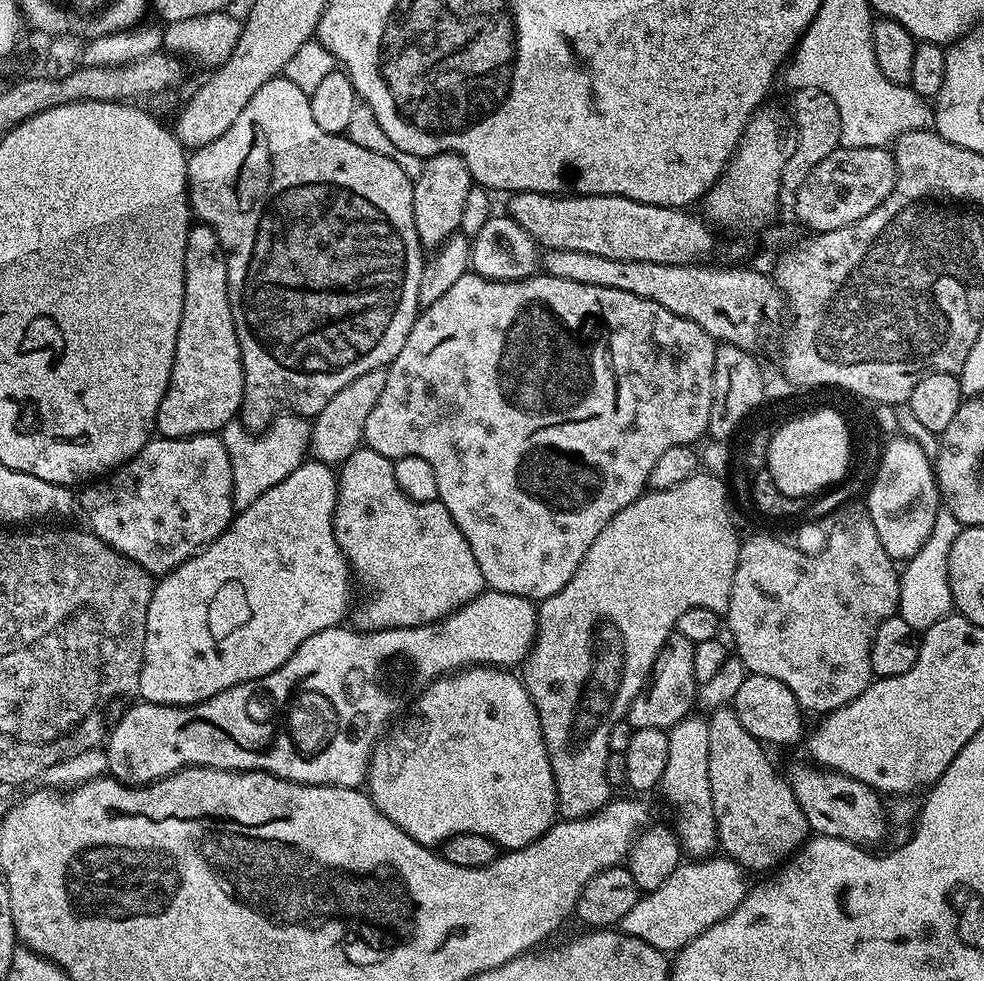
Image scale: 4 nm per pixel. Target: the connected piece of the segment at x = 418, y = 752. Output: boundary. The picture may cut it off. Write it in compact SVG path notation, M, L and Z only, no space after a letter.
M473 666L445 674L439 680L435 680L425 692L420 693L419 703L420 716L416 712L410 713L411 711L409 711L403 719L393 723L372 752L372 760L368 764L366 791L371 796L376 809L386 818L390 818L390 822L394 822L394 826L398 826L403 832L410 834L410 838L414 838L414 842L429 846L443 845L444 841L449 840L451 836L457 836L463 832L494 834L499 847L504 850L525 848L530 842L542 838L542 834L546 834L546 830L550 830L558 819L556 787L554 786L554 774L550 770L550 758L546 750L538 710L526 690L523 679L512 670L491 666Z

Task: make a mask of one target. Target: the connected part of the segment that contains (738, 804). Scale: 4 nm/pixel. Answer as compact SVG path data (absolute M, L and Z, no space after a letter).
M729 705L713 709L707 721L712 809L716 818L719 847L727 857L747 871L771 871L791 857L807 841L810 829L805 814L794 798L789 781L785 777L783 779L772 767L761 741L753 738L742 726L736 712Z

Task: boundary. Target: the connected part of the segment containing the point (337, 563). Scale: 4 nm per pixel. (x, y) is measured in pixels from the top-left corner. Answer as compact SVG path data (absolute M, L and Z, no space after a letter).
M315 458L305 459L303 464L299 464L278 486L270 486L266 494L261 494L259 498L254 498L250 506L239 509L233 515L231 524L228 525L221 536L208 544L203 550L189 558L186 562L178 565L174 571L167 576L161 576L155 581L148 607L148 646L144 650L144 672L146 673L146 688L148 684L149 704L169 704L179 708L189 708L191 704L201 704L214 694L226 690L230 686L245 684L251 680L261 680L266 674L278 670L310 638L310 634L318 634L327 628L337 627L340 620L349 615L352 600L352 584L354 588L354 577L352 569L348 566L348 560L342 554L338 542L334 538L334 506L336 505L336 482L338 476L333 465L324 464Z

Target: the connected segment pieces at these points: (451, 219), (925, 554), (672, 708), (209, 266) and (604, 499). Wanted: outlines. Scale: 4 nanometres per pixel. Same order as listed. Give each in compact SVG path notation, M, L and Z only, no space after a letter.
M439 152L424 161L424 169L412 186L414 194L414 226L420 235L421 245L439 246L458 231L462 222L462 209L466 206L466 194L474 181L466 162L457 152Z
M947 510L937 512L934 526L930 529L930 538L922 542L922 550L914 554L903 565L900 572L900 607L898 614L906 622L906 626L923 630L934 626L944 616L953 615L954 605L952 591L948 581L950 570L950 546L958 539L961 525L958 518Z
M675 631L670 638L666 638L662 650L656 656L652 674L649 676L647 684L645 684L641 692L634 698L634 702L628 707L626 719L633 730L638 728L663 728L667 730L673 728L679 720L683 720L685 716L693 711L694 705L698 700L698 685L694 678L695 649L696 645L690 642L690 638L682 638L680 632Z
M193 223L186 238L182 322L170 382L158 406L155 431L160 436L207 436L237 419L244 397L244 367L234 314L228 301L228 271L218 234L208 224Z
M470 270L462 278L458 278L458 282L454 282L454 286L450 286L450 290L446 290L446 294L442 294L442 298L434 302L434 306L423 309L417 315L414 326L406 338L406 346L402 346L402 350L393 358L391 364L387 365L386 387L382 390L382 395L378 397L378 402L374 402L374 410L370 410L370 418L366 418L364 444L373 452L382 454L386 458L402 456L426 458L426 462L434 466L434 478L438 478L438 499L446 506L446 510L450 510L450 518L454 518L458 530L462 530L466 542L470 542L470 550L474 550L474 559L478 562L478 570L482 570L485 585L494 592L514 594L539 602L558 594L558 590L562 590L562 586L566 586L566 582L574 578L574 570L578 570L582 558L586 558L586 550L590 550L594 538L602 534L602 526L606 526L606 522L610 522L610 518L618 514L618 510L630 506L630 502L644 495L648 488L650 470L654 470L654 462L658 462L658 457L666 450L670 450L670 446L695 445L696 439L707 433L714 386L714 354L717 347L717 341L713 340L710 334L706 334L706 330L698 326L698 322L690 322L690 318L682 318L666 310L666 306L658 306L658 302L650 302L650 298L638 298L638 294L626 294L626 290L614 290L606 286L582 286L582 282L566 282L566 278L554 278L547 274L529 276L526 280L487 280L479 271Z

